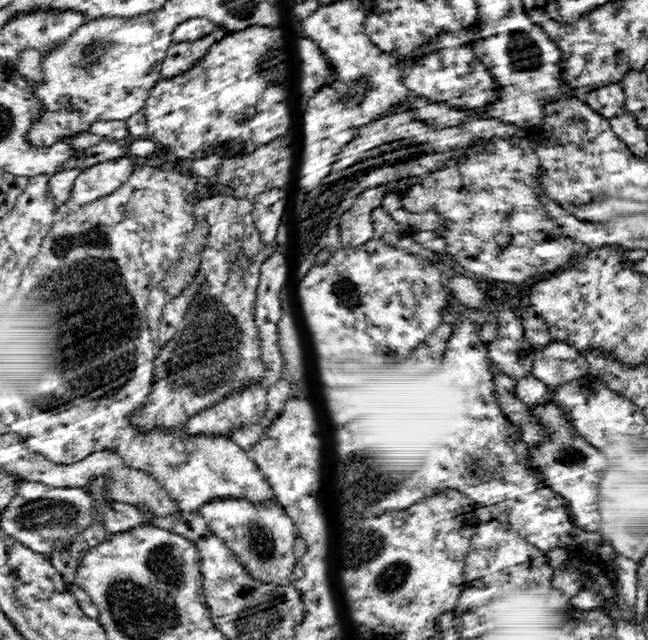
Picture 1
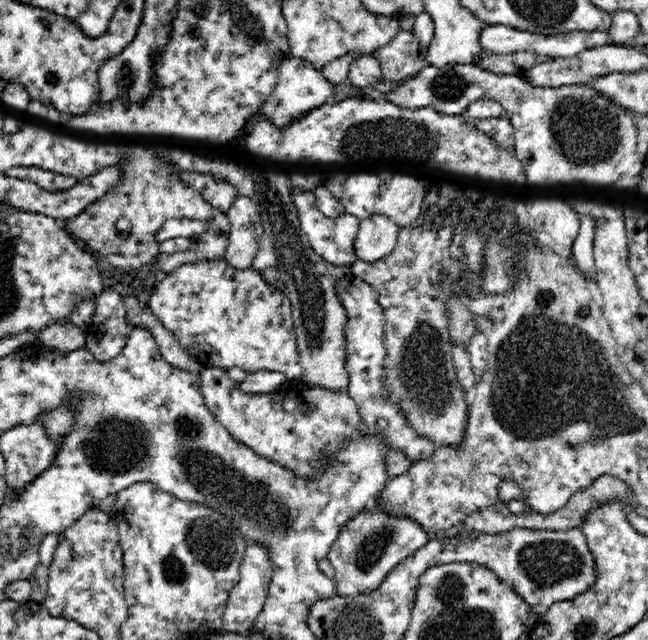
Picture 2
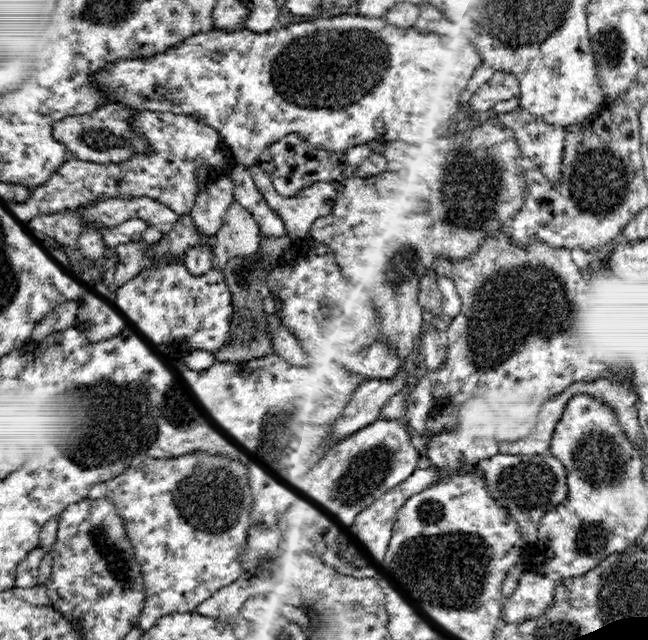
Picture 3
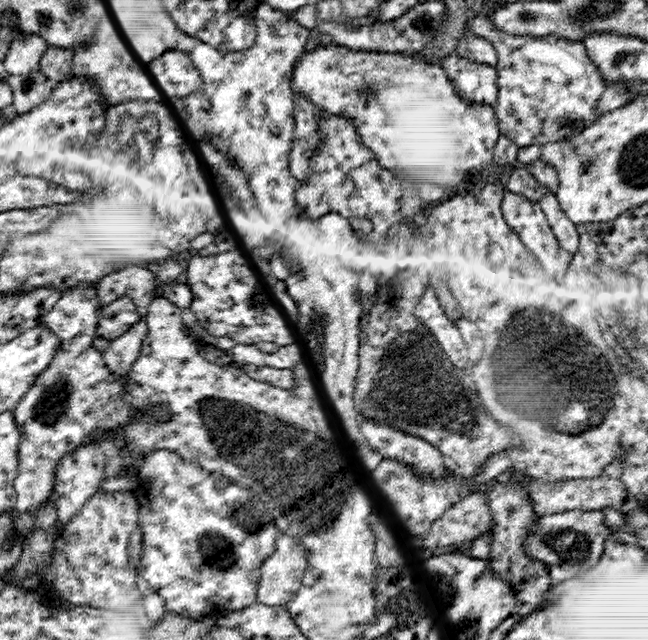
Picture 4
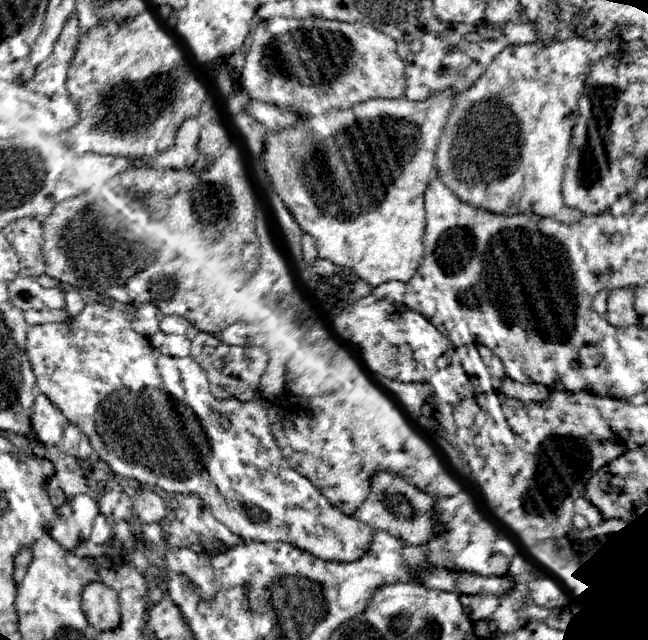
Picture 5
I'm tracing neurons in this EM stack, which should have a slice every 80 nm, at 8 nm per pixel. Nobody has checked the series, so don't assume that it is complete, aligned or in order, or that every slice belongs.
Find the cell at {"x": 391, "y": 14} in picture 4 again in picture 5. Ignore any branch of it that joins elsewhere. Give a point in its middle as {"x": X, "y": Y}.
{"x": 73, "y": 521}

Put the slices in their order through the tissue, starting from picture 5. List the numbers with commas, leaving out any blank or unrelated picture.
5, 3, 2, 1, 4

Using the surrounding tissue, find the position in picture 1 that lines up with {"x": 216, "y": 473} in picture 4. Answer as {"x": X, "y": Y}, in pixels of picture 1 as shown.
{"x": 395, "y": 511}

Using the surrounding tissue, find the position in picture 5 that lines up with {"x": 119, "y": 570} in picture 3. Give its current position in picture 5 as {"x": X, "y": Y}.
{"x": 601, "y": 116}

